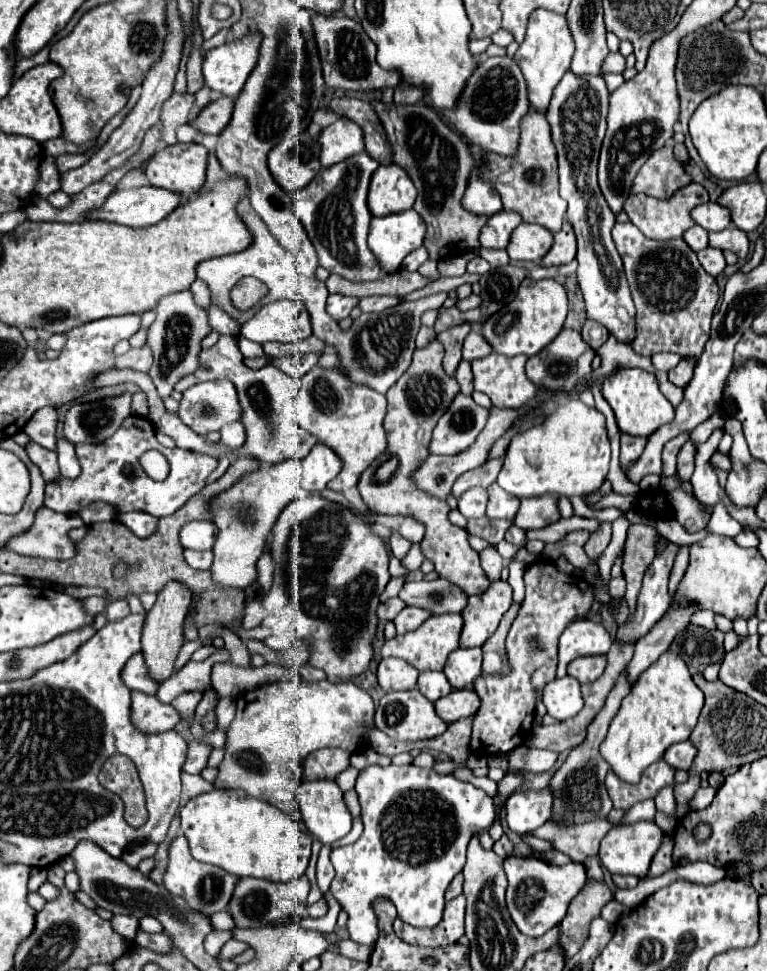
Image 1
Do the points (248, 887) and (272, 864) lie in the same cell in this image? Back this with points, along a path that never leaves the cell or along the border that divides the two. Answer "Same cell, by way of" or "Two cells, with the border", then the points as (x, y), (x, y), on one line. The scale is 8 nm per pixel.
Two cells, with the border (240, 878), (255, 877), (265, 879), (271, 882), (287, 883), (305, 874)

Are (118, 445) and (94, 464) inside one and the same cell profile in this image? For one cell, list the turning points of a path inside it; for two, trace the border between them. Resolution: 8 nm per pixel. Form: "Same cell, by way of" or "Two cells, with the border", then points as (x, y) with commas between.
Same cell, by way of (106, 457)

